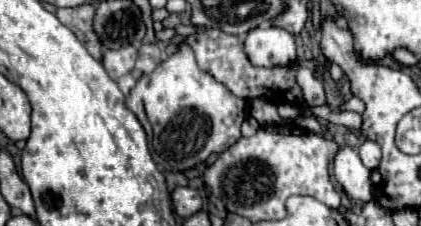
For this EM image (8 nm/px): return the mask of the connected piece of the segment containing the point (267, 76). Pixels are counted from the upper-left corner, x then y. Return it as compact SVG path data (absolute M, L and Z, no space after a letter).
M208 28L204 32L196 32L186 38L186 44L194 50L196 62L204 72L210 72L218 82L226 84L232 94L238 98L264 98L272 104L296 104L300 112L306 110L306 100L302 94L302 88L296 82L296 64L288 66L272 66L272 68L258 68L254 66L246 52L244 52L244 40L240 36L232 36L226 32L220 32L218 28Z

